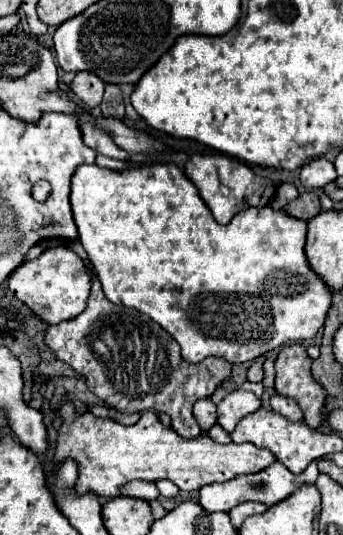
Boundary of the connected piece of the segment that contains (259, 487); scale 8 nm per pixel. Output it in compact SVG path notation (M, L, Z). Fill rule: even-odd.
M274 461L272 465L268 465L266 469L262 469L258 473L240 475L240 477L234 477L230 481L224 481L224 483L204 485L200 489L200 505L206 511L230 511L232 507L246 503L246 501L258 501L258 503L264 503L266 507L272 507L272 505L284 501L286 497L290 497L300 485L312 485L316 481L316 477L318 477L316 463L312 463L304 473L294 475L284 465L280 465L280 461Z

